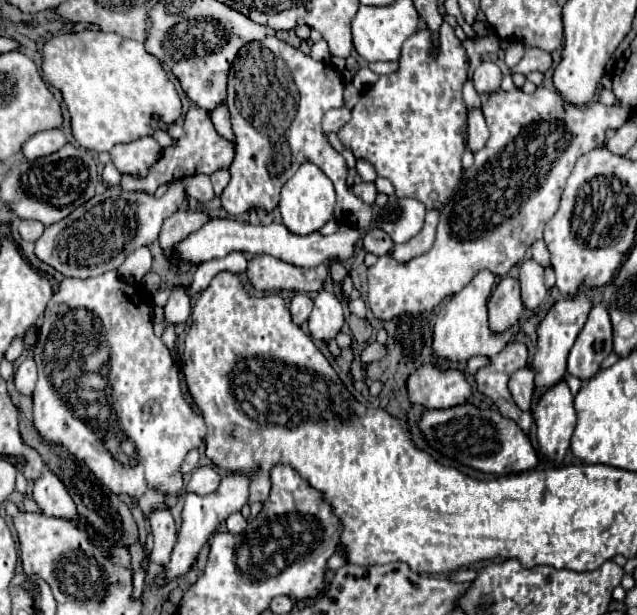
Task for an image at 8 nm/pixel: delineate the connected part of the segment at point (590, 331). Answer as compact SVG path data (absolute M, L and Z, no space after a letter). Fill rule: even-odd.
M593 305L585 327L577 335L573 349L569 351L567 371L581 381L589 381L597 371L601 361L613 351L611 321L603 305Z

